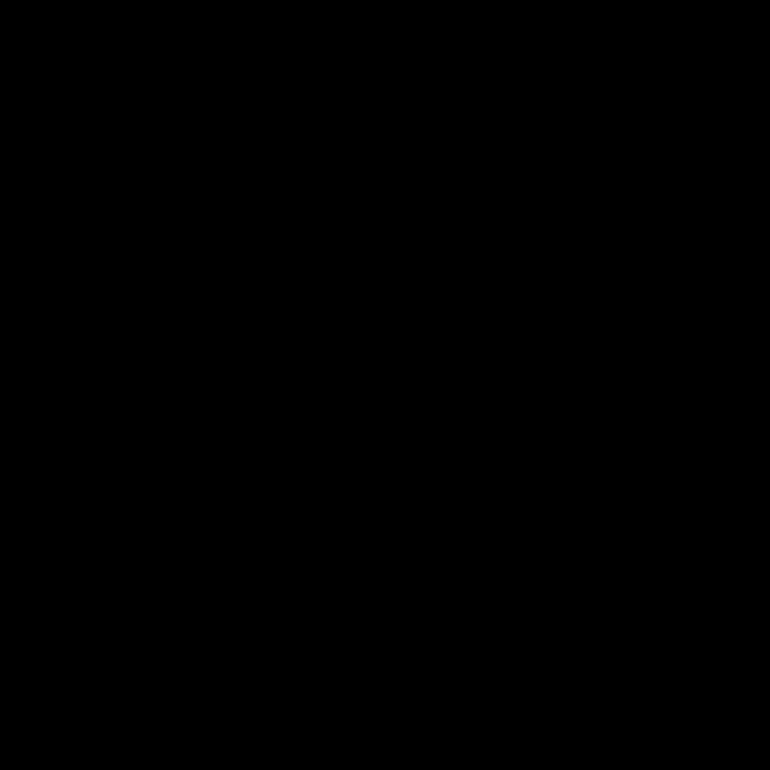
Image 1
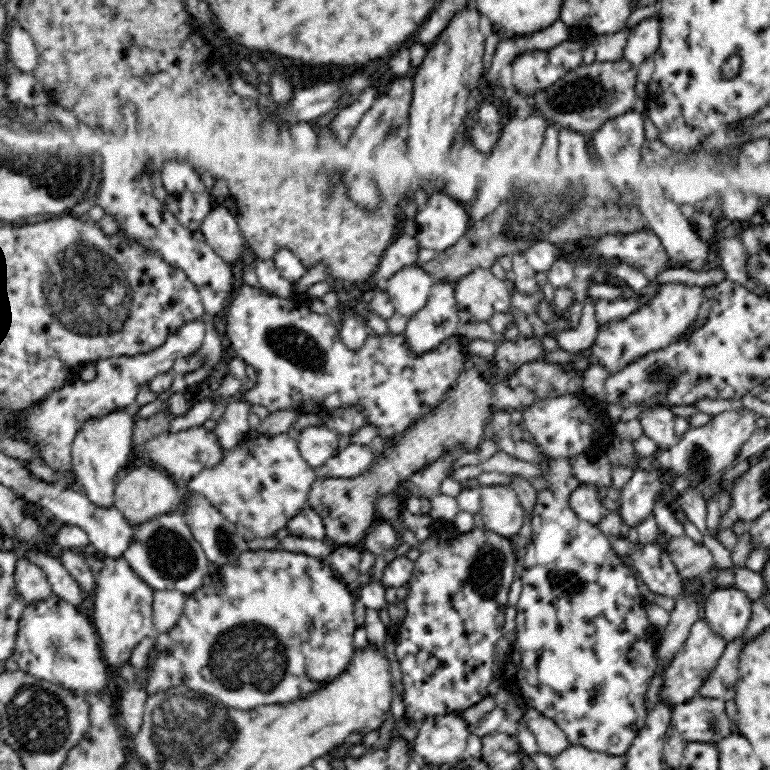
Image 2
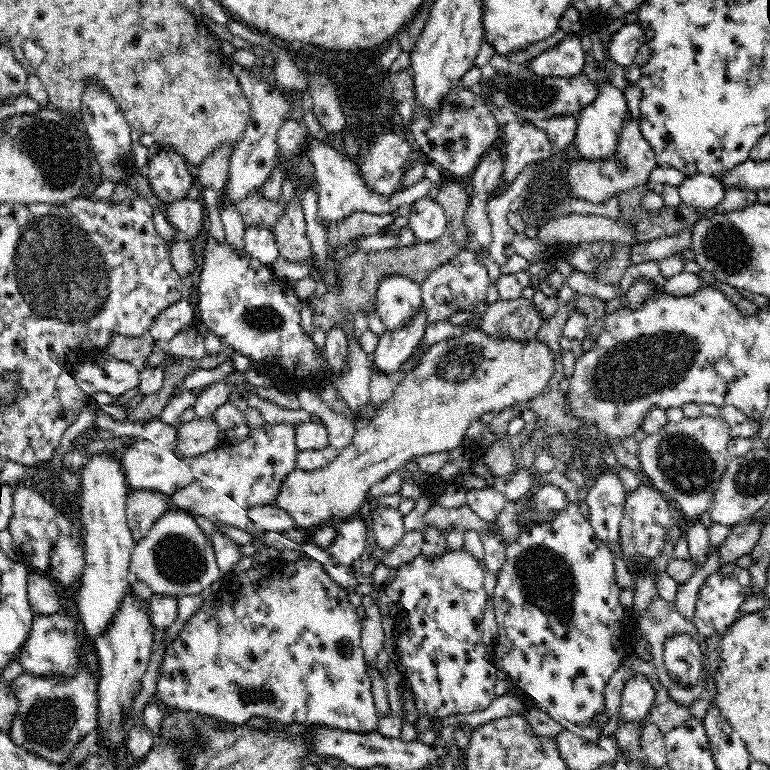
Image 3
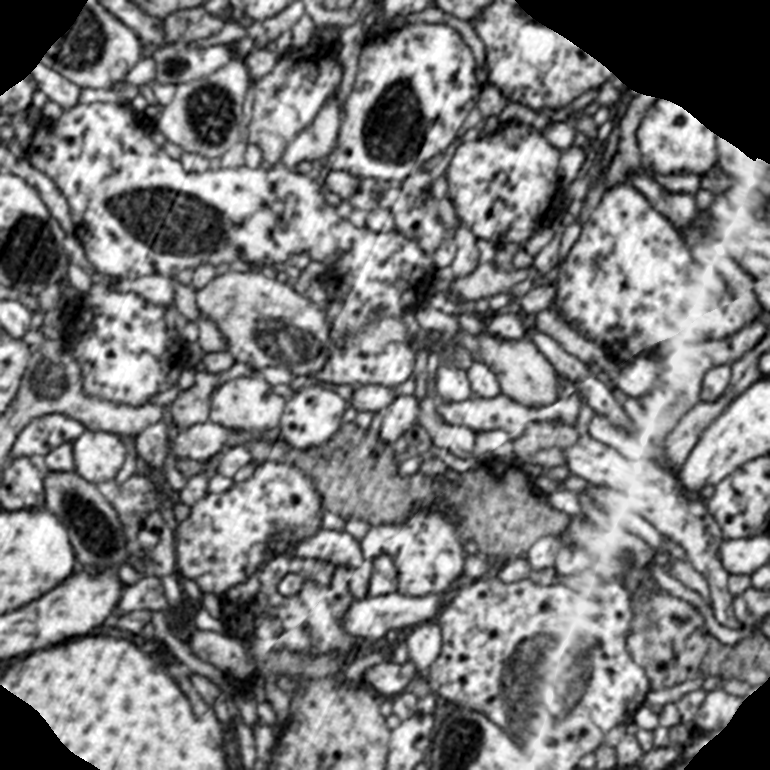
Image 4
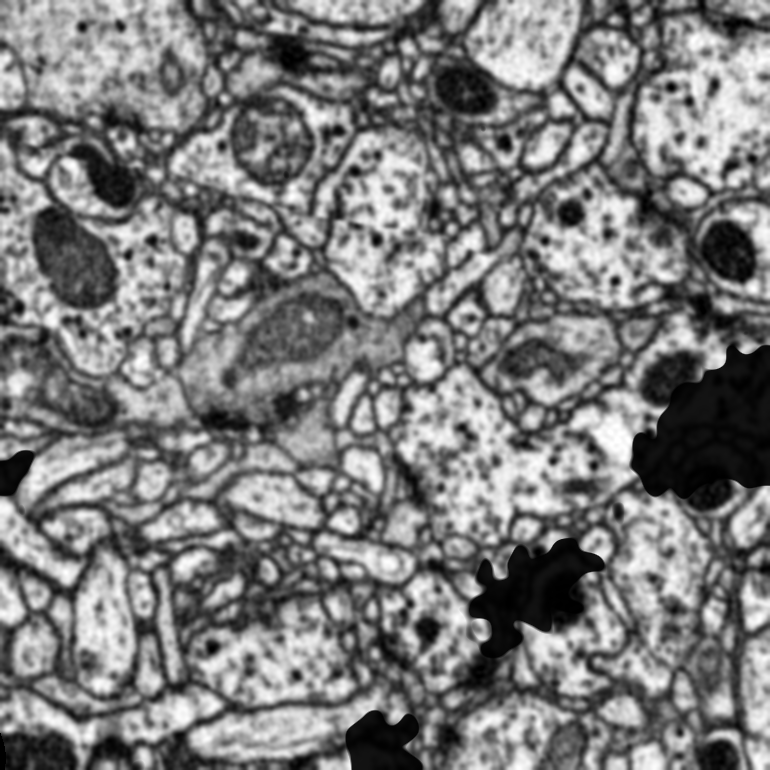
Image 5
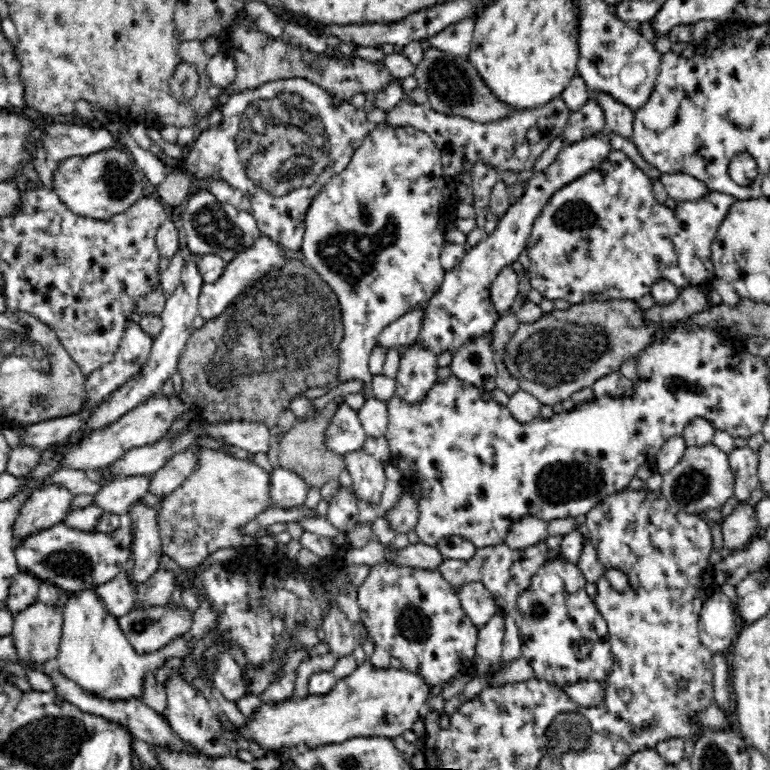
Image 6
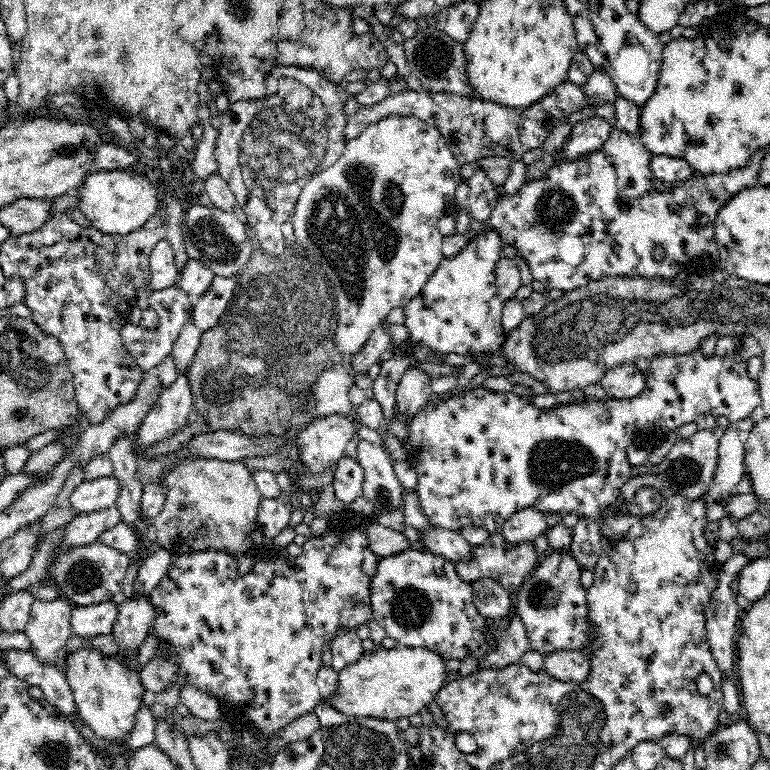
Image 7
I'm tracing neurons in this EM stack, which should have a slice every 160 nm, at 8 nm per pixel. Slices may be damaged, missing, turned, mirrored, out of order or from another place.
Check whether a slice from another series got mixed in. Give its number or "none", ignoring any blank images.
none

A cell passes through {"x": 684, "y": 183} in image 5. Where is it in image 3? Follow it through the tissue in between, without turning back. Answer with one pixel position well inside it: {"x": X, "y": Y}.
{"x": 703, "y": 191}

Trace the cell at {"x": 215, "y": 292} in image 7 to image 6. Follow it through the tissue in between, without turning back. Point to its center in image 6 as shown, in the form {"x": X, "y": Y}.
{"x": 248, "y": 267}

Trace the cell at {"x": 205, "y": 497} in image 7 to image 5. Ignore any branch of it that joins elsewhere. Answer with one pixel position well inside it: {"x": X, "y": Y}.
{"x": 272, "y": 497}

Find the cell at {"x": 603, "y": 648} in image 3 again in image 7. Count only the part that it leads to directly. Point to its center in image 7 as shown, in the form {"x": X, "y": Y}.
{"x": 553, "y": 604}

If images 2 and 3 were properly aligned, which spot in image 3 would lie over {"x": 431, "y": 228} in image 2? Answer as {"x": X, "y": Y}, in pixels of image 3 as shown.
{"x": 412, "y": 219}

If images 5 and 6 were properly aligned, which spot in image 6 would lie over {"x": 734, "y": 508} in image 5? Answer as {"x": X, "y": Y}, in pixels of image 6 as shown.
{"x": 724, "y": 505}

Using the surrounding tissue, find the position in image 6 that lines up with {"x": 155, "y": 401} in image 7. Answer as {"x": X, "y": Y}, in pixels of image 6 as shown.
{"x": 154, "y": 386}

